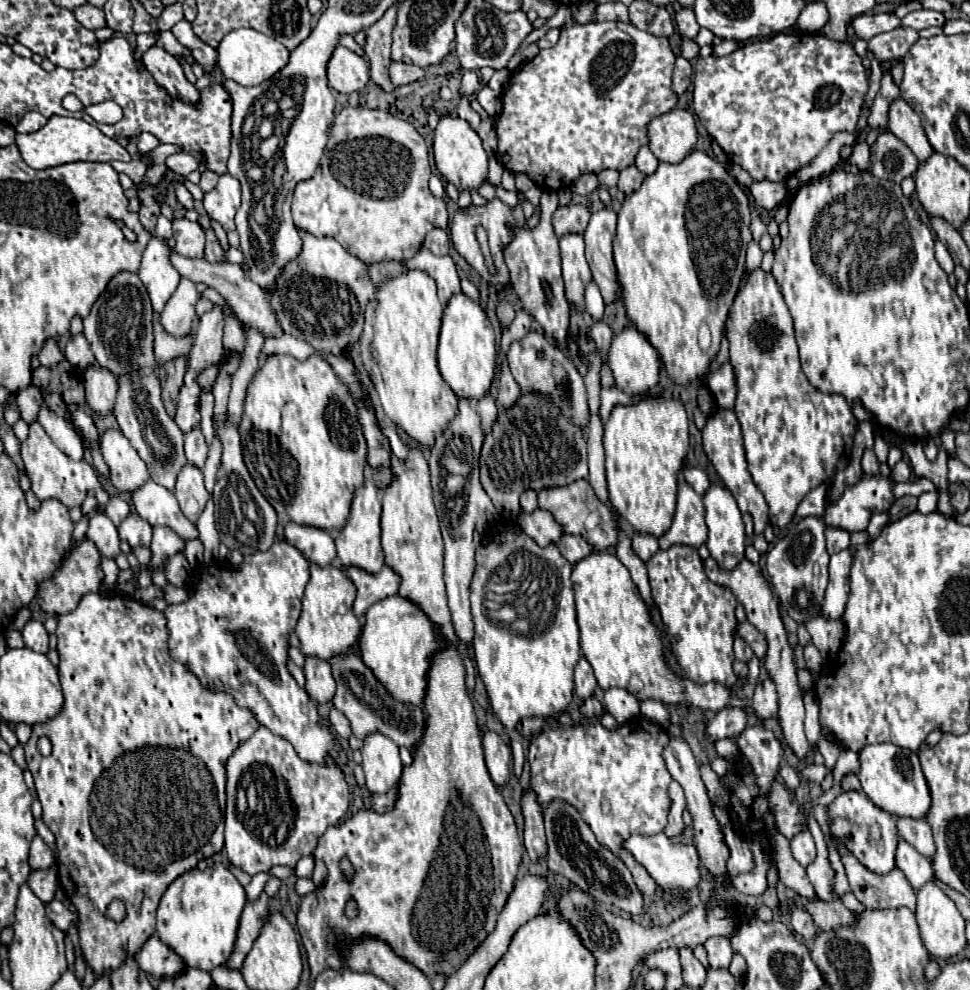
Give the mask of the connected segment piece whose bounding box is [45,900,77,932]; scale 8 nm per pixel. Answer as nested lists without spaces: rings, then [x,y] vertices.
[[[51,900],[45,904],[45,912],[49,914],[49,920],[63,932],[69,930],[69,926],[77,920],[77,914],[69,912],[59,900]]]

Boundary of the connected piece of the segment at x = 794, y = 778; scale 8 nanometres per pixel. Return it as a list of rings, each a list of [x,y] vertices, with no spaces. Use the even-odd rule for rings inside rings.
[[[781,766],[779,768],[779,776],[783,778],[783,784],[789,788],[789,790],[797,790],[801,786],[801,778],[799,774],[791,768],[791,766]]]

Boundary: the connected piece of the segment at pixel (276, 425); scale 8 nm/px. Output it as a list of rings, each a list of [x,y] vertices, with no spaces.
[[[281,354],[269,356],[247,390],[241,418],[241,444],[245,464],[257,488],[273,506],[279,506],[279,510],[283,506],[291,522],[321,530],[341,530],[345,526],[353,494],[363,484],[367,446],[357,420],[355,400],[327,360],[321,356],[309,356],[307,360]]]

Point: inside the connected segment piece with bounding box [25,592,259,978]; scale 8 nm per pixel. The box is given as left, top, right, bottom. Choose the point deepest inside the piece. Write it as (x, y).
(122, 690)

